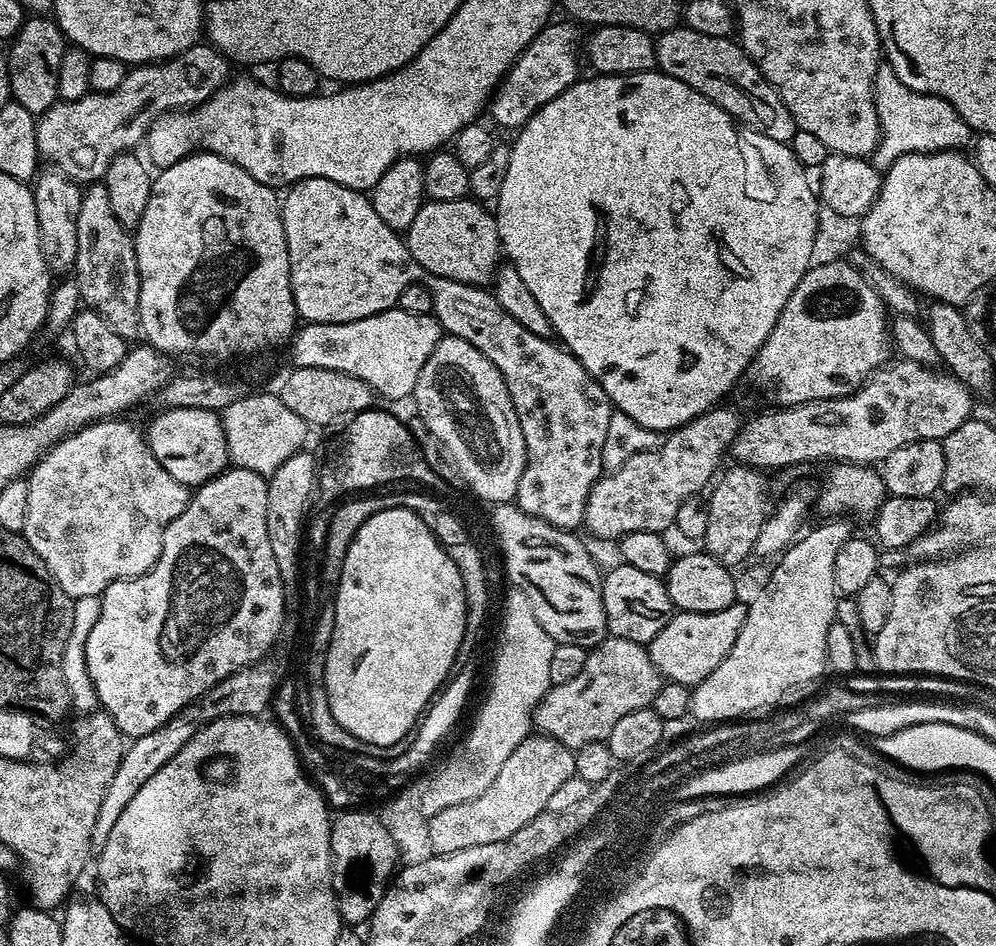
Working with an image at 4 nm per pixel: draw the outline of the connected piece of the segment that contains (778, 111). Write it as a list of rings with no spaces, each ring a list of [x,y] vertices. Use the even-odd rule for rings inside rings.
[[[681,26],[663,32],[655,37],[655,41],[656,68],[659,71],[670,78],[678,78],[678,82],[686,82],[686,86],[710,98],[710,102],[726,110],[741,124],[758,134],[766,134],[766,138],[774,138],[774,142],[788,144],[794,138],[798,129],[790,110],[786,110],[774,86],[770,86],[759,66],[745,54],[735,39],[698,34],[698,30]]]

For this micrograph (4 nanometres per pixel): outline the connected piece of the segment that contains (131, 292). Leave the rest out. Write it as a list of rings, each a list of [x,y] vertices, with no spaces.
[[[103,182],[89,184],[82,192],[82,206],[78,206],[78,258],[74,269],[74,279],[85,309],[97,312],[125,342],[132,342],[141,335],[140,331],[140,275],[133,233],[114,218],[110,210],[110,197],[106,195]]]

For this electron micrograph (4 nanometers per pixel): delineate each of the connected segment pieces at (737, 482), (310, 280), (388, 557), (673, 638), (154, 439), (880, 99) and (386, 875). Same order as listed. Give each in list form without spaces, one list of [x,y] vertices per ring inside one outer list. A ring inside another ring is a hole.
[[[741,462],[732,467],[736,468],[729,472],[721,471],[711,485],[712,496],[707,497],[709,521],[703,537],[703,547],[711,556],[718,558],[718,562],[735,569],[736,564],[755,553],[758,534],[762,534],[762,526],[770,515],[770,503],[767,496],[768,484],[764,481],[765,473],[759,467]]]
[[[306,178],[291,185],[283,193],[280,217],[290,258],[290,286],[294,294],[294,306],[301,321],[309,324],[333,324],[370,318],[374,314],[385,312],[387,308],[397,307],[406,286],[424,283],[426,290],[430,290],[431,311],[440,321],[441,329],[447,335],[462,338],[470,342],[470,346],[482,350],[482,354],[486,354],[486,358],[490,358],[490,362],[498,366],[506,382],[516,417],[522,426],[522,438],[526,442],[526,466],[518,482],[514,503],[531,516],[542,518],[559,528],[579,529],[584,524],[584,511],[590,490],[605,471],[602,446],[606,446],[606,430],[614,411],[613,402],[606,390],[602,390],[600,383],[590,375],[586,366],[582,366],[580,359],[555,339],[530,334],[530,330],[526,330],[522,322],[510,318],[510,314],[502,310],[487,287],[454,282],[454,278],[442,278],[426,272],[411,254],[405,237],[386,226],[382,218],[378,218],[371,199],[365,193],[356,192],[338,182],[330,182],[330,178]]]
[[[393,506],[366,518],[366,522],[362,522],[362,530],[354,534],[354,542],[350,542],[346,550],[346,562],[340,568],[340,582],[334,589],[334,595],[336,595],[334,630],[324,667],[324,685],[330,698],[330,710],[334,718],[338,718],[339,724],[346,726],[346,730],[354,734],[354,738],[362,738],[362,742],[370,742],[378,746],[390,746],[390,742],[398,742],[417,727],[422,713],[441,691],[442,685],[449,679],[456,664],[458,646],[468,626],[468,607],[462,586],[462,574],[458,572],[458,566],[450,558],[447,547],[436,539],[436,535],[428,529],[426,522],[418,514],[406,508]]]
[[[737,602],[726,606],[726,610],[713,612],[677,611],[658,630],[652,643],[647,645],[648,653],[661,677],[673,684],[695,686],[706,679],[716,669],[718,662],[726,658],[730,646],[734,646],[734,638],[738,638],[738,630],[742,630],[742,622],[748,613],[748,604]]]
[[[178,408],[176,410],[157,411],[156,417],[148,424],[146,439],[154,458],[162,462],[162,466],[172,477],[178,478],[178,482],[189,486],[199,486],[206,481],[219,476],[229,467],[228,447],[226,446],[226,434],[224,433],[223,419],[217,413],[210,410],[194,410],[193,408]]]
[[[887,62],[881,63],[876,70],[876,109],[880,123],[880,141],[870,159],[881,174],[906,154],[960,150],[970,137],[967,122],[962,114],[958,114],[958,110],[954,110],[954,106],[950,106],[950,102],[922,94],[918,90],[910,90],[910,86],[906,86],[906,82],[894,74]]]
[[[368,810],[341,811],[337,815],[340,817],[332,820],[330,830],[332,879],[339,896],[340,919],[348,926],[364,926],[369,923],[377,901],[384,896],[385,889],[389,887],[397,871],[396,859],[401,859],[402,856],[379,815],[375,811],[364,811]]]

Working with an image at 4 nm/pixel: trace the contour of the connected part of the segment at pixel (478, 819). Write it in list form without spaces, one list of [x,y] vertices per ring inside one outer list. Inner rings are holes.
[[[536,734],[536,752],[528,750],[528,764],[524,764],[524,774],[504,774],[498,770],[498,778],[478,798],[468,804],[447,808],[431,817],[428,823],[428,844],[438,856],[454,854],[470,846],[486,846],[511,840],[514,834],[546,812],[550,798],[558,791],[558,786],[576,775],[576,753],[562,742],[550,742],[550,736]]]

